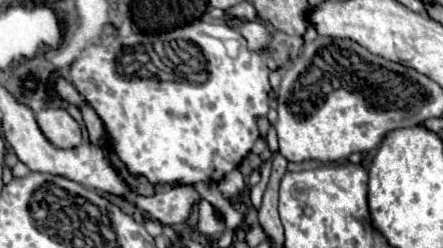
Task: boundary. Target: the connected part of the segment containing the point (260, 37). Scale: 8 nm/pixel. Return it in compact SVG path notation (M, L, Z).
M243 21L239 27L239 33L247 39L247 45L251 51L259 53L261 49L267 47L269 39L271 39L271 31L269 27L265 27L259 21Z

